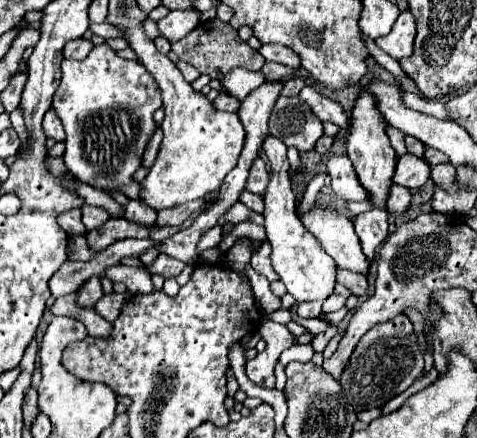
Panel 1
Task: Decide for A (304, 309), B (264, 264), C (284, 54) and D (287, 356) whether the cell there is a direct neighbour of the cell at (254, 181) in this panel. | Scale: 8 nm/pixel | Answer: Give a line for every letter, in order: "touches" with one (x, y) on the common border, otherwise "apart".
A: apart
B: apart
C: apart
D: apart

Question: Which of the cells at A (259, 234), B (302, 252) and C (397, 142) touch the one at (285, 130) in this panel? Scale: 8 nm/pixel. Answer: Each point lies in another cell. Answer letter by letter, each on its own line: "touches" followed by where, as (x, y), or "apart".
A: apart
B: touches (279, 139)
C: apart

